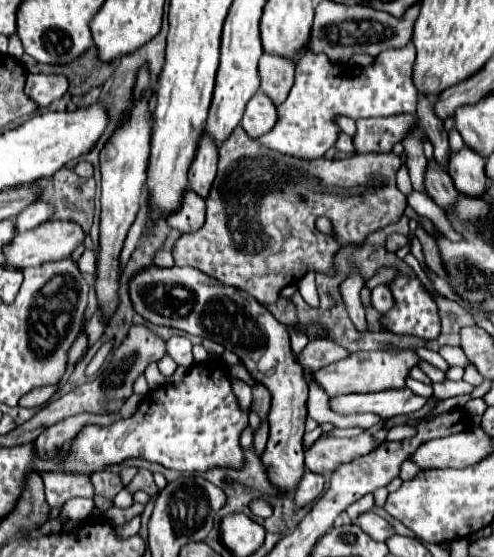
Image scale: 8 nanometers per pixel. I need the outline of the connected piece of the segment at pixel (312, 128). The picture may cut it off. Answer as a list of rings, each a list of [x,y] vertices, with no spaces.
[[[409,42],[403,48],[391,48],[381,52],[375,62],[367,68],[347,64],[347,68],[331,64],[323,54],[303,54],[299,56],[295,68],[295,84],[287,100],[277,108],[277,124],[271,132],[259,138],[271,150],[291,154],[297,158],[313,160],[321,158],[341,132],[335,122],[339,116],[353,120],[373,118],[373,116],[395,116],[415,112],[417,90],[411,80],[411,70],[415,62],[415,46]]]

